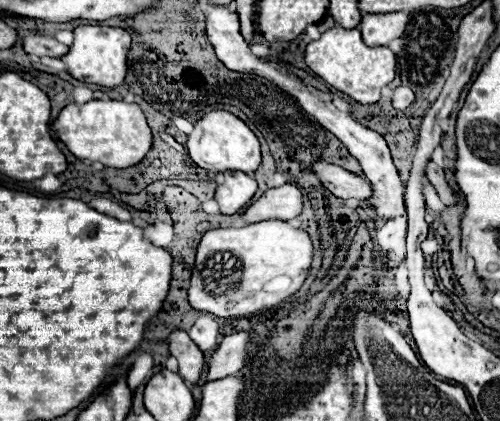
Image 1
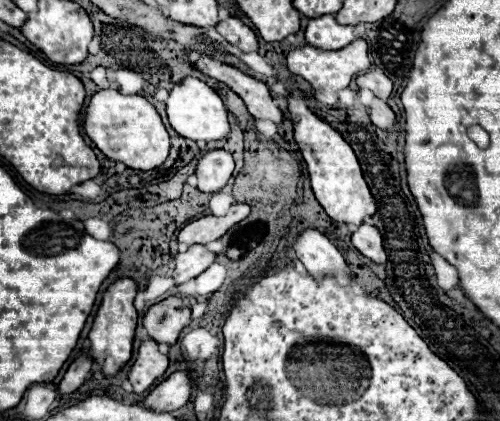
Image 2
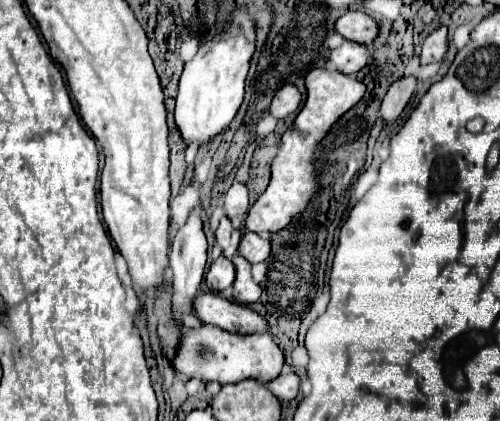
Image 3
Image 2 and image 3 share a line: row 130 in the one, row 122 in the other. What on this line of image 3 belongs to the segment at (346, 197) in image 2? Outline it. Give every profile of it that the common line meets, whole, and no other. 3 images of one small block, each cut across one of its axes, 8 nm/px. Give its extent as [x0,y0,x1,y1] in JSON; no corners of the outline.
[246,68,366,234]

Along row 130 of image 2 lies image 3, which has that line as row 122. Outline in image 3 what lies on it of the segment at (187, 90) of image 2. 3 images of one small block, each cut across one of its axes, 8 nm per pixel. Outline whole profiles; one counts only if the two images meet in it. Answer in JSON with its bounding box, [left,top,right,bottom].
[176,4,256,144]

